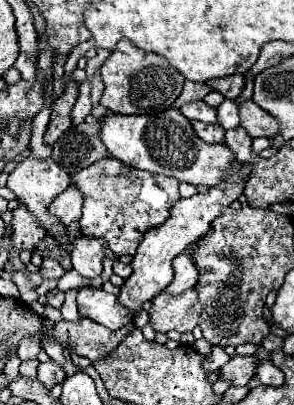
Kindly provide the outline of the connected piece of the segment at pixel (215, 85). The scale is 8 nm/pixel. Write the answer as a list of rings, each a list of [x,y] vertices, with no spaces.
[[[229,75],[229,77],[219,77],[219,79],[211,79],[207,81],[207,85],[213,91],[219,91],[221,95],[225,95],[227,99],[237,99],[243,91],[245,85],[245,77],[243,75]]]

